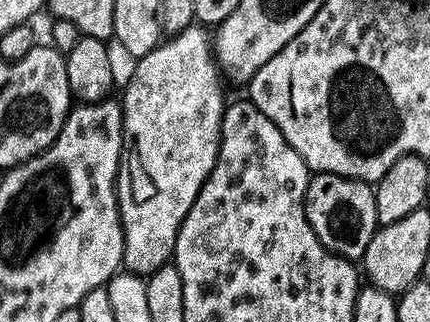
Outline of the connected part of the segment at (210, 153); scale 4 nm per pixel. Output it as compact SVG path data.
M192 25L166 40L169 42L162 42L153 51L138 58L127 90L121 96L123 128L126 136L135 140L139 165L147 168L147 181L155 188L155 194L144 201L134 201L127 193L118 194L119 216L123 219L122 268L136 275L149 275L172 260L181 223L185 215L189 215L189 207L193 207L201 187L219 162L225 100L213 41L206 32L208 30L204 26Z

